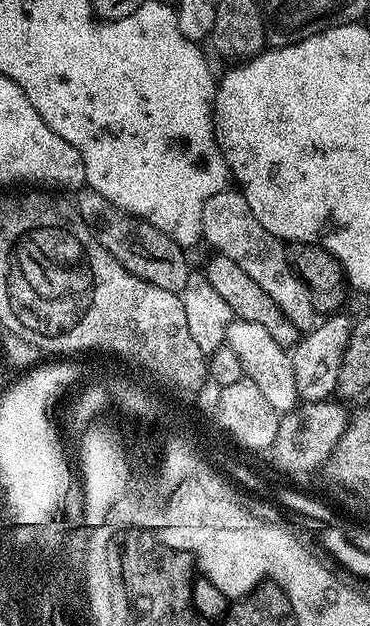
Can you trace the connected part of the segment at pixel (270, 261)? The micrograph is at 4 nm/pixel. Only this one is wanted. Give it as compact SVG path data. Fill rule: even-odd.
M228 189L209 197L205 213L201 213L201 225L203 239L212 247L212 252L229 257L229 261L241 265L241 269L245 269L245 273L249 273L249 277L253 277L253 281L257 281L257 285L261 285L261 289L273 297L281 313L285 313L285 317L295 323L297 330L301 333L315 330L317 312L310 289L291 266L284 240L273 237L273 233L269 233L265 225L253 217L249 201L245 201L242 191Z

